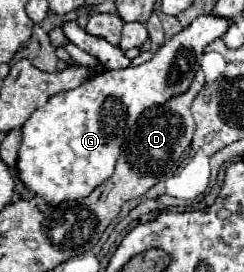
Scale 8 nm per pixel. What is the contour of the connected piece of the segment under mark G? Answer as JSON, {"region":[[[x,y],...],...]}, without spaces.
{"region":[[[196,17],[186,29],[168,39],[150,61],[120,71],[102,71],[80,87],[50,97],[22,127],[16,165],[26,189],[50,205],[88,197],[114,173],[126,131],[134,127],[148,107],[162,105],[188,91],[200,69],[204,47],[222,37],[226,29],[228,21],[222,17]]]}

